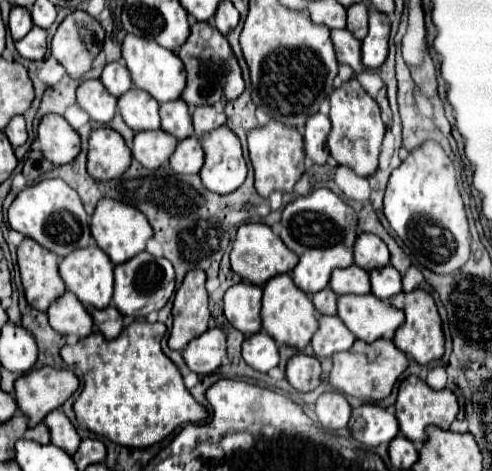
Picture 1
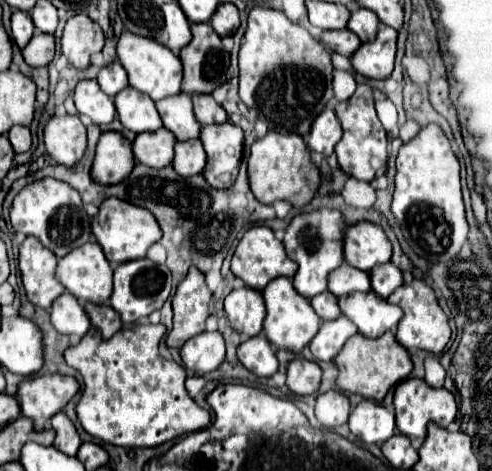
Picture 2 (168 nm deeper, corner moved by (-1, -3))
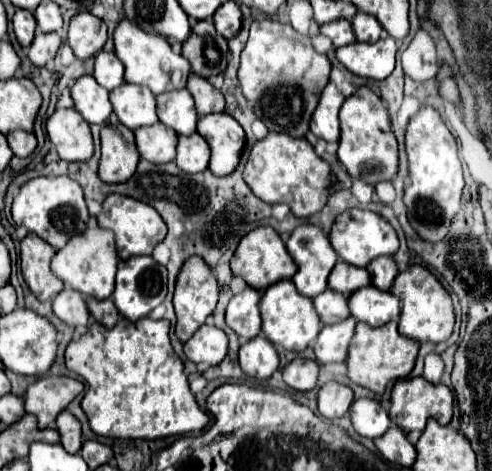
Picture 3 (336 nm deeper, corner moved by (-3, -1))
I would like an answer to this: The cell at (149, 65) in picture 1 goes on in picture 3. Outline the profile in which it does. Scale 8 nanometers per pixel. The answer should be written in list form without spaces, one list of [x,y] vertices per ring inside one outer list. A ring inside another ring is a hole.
[[[123,18],[117,24],[113,38],[115,38],[115,54],[125,66],[125,82],[149,86],[149,90],[153,94],[185,88],[191,66],[181,54],[173,52],[173,48],[169,46],[169,42],[163,36],[147,34],[147,32],[139,30],[135,24],[131,24],[127,18]]]

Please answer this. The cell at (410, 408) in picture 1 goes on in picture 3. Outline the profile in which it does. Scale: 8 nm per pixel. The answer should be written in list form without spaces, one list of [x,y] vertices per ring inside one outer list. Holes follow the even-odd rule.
[[[403,378],[397,380],[391,392],[389,418],[405,432],[423,430],[429,418],[435,418],[439,424],[449,424],[453,416],[453,394],[445,384],[431,384],[425,378]]]

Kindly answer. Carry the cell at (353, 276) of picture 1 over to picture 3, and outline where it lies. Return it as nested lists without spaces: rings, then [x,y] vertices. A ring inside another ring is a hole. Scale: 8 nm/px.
[[[339,260],[335,264],[335,270],[331,270],[331,278],[329,278],[329,288],[341,294],[351,294],[363,286],[369,286],[369,274],[365,268],[355,268],[343,260]]]

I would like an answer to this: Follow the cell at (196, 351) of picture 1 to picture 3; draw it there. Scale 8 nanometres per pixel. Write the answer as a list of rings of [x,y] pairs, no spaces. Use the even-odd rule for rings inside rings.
[[[203,324],[183,346],[185,356],[199,366],[215,366],[227,354],[227,336],[217,326]]]

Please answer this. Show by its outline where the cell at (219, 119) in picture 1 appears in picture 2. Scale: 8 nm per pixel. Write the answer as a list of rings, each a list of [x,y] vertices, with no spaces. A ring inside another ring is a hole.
[[[195,94],[195,96],[193,96],[193,108],[195,108],[195,116],[197,116],[197,120],[199,120],[201,126],[227,122],[225,110],[213,100],[213,96]]]

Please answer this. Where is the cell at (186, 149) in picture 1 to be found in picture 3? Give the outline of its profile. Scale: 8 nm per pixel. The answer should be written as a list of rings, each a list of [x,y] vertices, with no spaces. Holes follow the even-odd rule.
[[[199,132],[179,136],[175,162],[183,168],[183,172],[203,172],[209,164],[209,146],[205,138]]]

